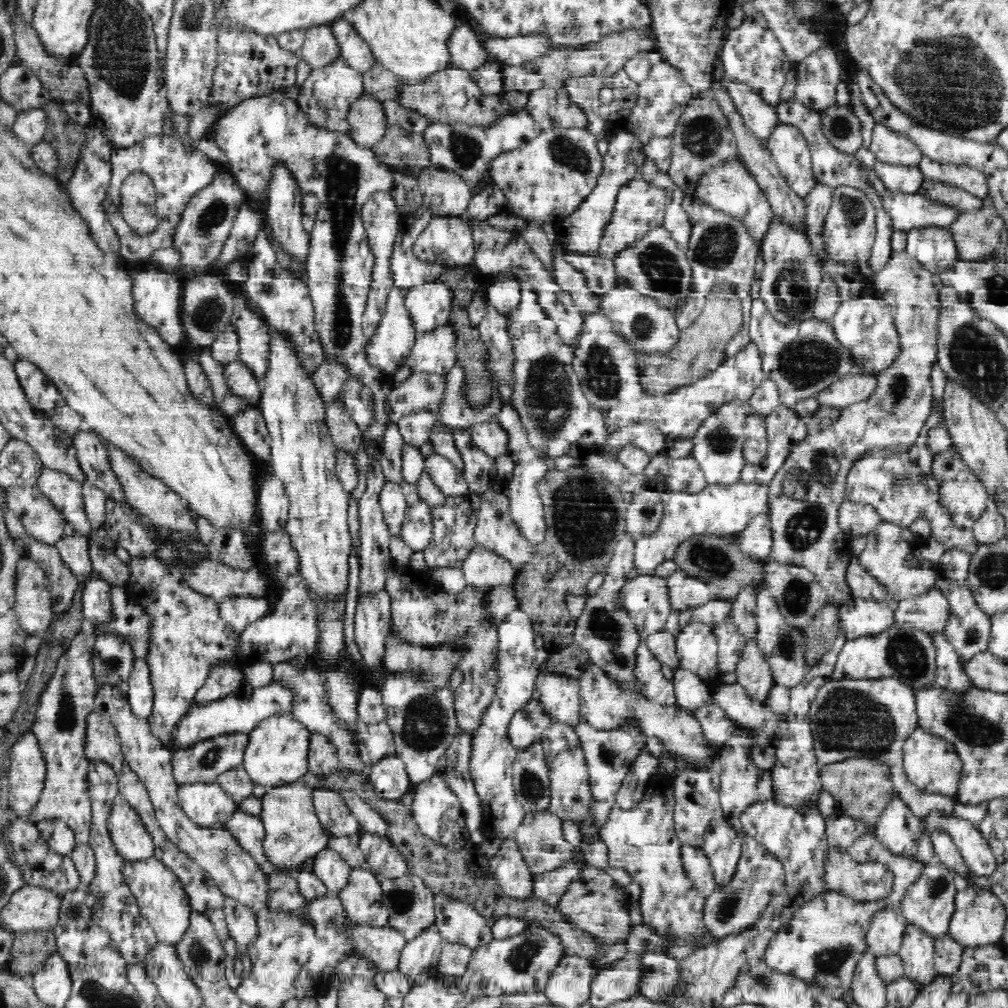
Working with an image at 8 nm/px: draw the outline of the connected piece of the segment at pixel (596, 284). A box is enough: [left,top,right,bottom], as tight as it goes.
[566,251,618,304]

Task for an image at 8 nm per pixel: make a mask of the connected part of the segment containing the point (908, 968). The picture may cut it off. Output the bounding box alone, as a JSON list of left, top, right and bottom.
[899,924,938,987]

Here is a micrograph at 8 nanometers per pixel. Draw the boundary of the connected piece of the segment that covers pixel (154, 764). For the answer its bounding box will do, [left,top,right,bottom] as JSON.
[94,684,266,907]

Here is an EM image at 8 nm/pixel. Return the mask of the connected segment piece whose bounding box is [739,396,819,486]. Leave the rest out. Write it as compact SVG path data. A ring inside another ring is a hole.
M815 396L798 401L794 409L789 409L786 405L781 405L764 419L765 433L767 434L767 453L761 463L745 464L741 470L739 480L742 483L758 483L768 486L777 470L782 468L787 456L794 446L796 446L806 435L806 421L816 412L819 407Z

